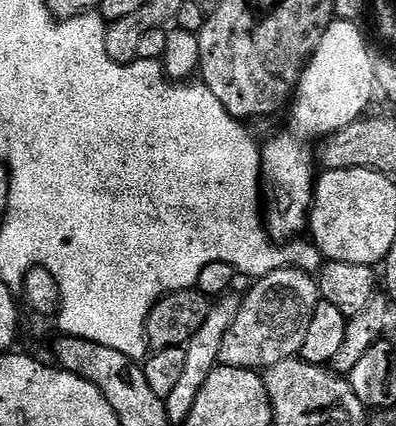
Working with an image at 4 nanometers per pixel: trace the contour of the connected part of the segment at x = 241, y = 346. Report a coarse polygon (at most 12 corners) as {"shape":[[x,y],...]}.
{"shape":[[290,266],[255,280],[219,366],[297,358],[319,282]]}

